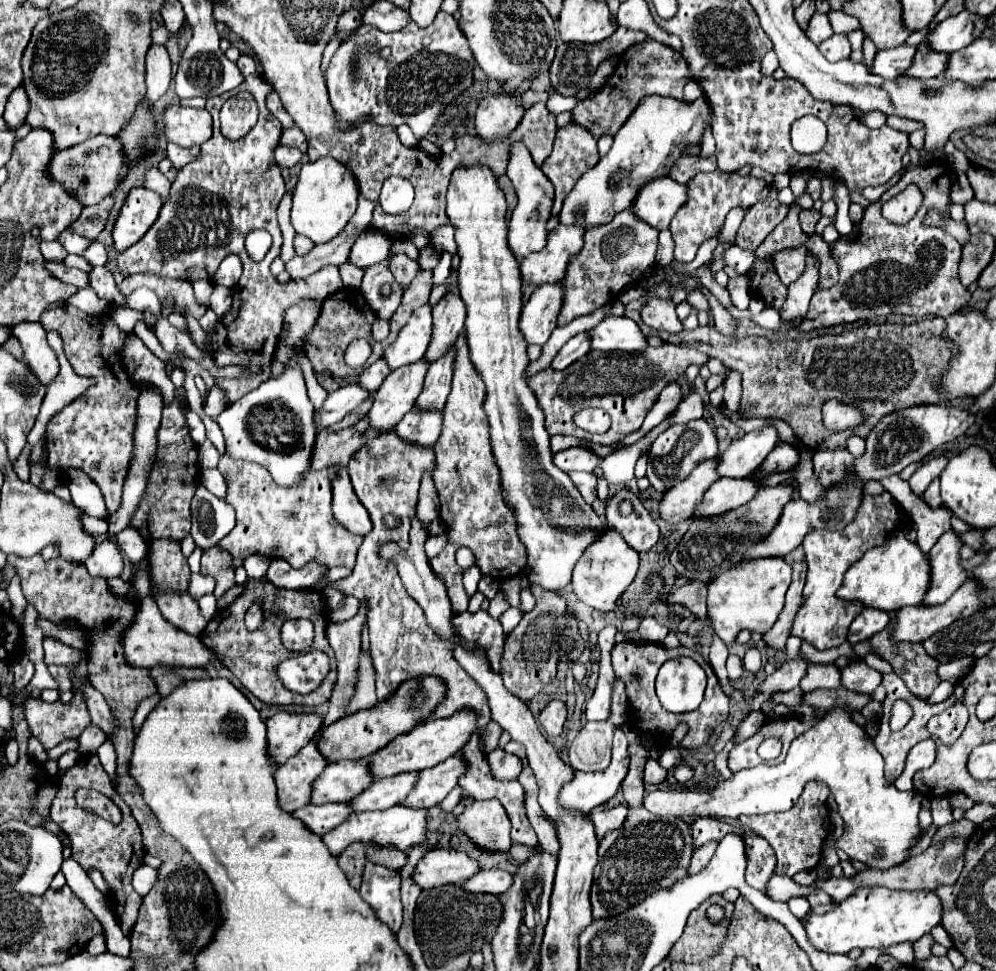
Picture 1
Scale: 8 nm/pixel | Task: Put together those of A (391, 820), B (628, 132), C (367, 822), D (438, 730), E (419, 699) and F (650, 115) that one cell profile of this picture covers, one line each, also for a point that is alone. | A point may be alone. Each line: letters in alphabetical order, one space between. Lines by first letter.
A C
B F
D
E

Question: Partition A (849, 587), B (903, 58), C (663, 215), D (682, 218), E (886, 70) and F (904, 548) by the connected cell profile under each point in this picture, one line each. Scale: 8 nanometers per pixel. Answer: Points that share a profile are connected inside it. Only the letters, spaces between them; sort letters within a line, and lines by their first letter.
A F
B E
C
D

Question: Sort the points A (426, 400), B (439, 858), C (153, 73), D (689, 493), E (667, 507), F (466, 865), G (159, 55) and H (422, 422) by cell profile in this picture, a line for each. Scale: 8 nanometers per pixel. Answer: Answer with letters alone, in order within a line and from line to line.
A
B F
C G
D E
H

